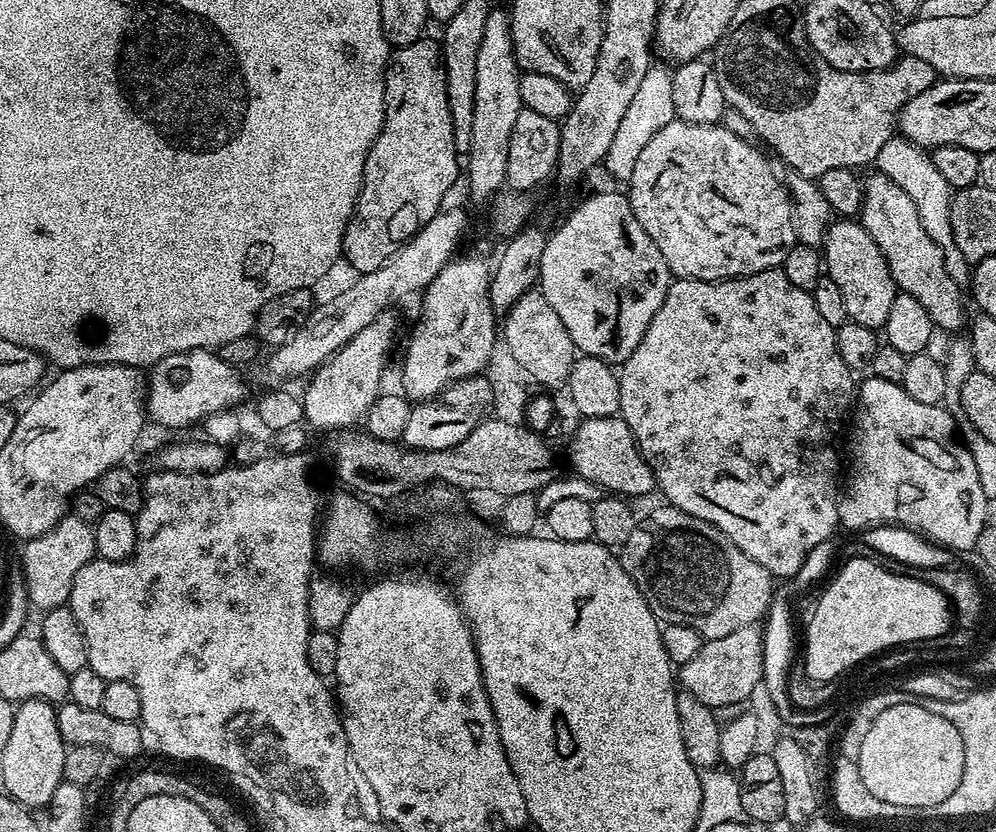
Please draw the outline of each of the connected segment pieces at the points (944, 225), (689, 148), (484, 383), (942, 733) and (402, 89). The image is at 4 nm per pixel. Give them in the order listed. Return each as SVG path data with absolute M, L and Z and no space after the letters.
M893 136L882 146L874 165L875 171L881 172L894 186L902 186L914 202L914 210L918 210L918 218L922 218L922 230L938 242L938 246L944 255L946 270L950 270L950 278L961 286L967 285L970 280L970 265L966 258L962 258L962 250L958 250L954 243L954 230L950 230L950 202L952 201L953 188L942 178L938 166L934 166L931 155L925 149L919 148L914 142L910 142L901 136Z
M675 119L662 126L662 130L658 130L658 134L654 134L654 138L650 138L650 143L643 147L642 154L638 156L634 165L634 172L626 182L626 195L634 210L634 218L638 218L638 226L642 226L646 234L650 234L662 258L666 258L666 266L673 277L682 280L733 280L739 276L758 274L762 270L780 268L786 254L798 242L795 214L787 183L772 169L771 162L755 148L754 144L751 139L739 137L720 124L691 124L685 120Z
M484 374L472 376L469 380L456 380L448 385L432 400L417 403L411 409L402 437L409 448L417 448L423 452L430 450L446 450L458 446L474 426L478 426L493 411L492 399L494 391Z
M918 705L892 706L874 718L874 726L870 726L859 752L855 753L854 761L867 789L875 797L890 802L897 810L922 809L945 801L957 789L963 774L961 742L958 730L946 718L940 718Z
M429 38L410 42L410 46L395 49L388 57L384 71L384 121L382 130L366 154L364 181L356 208L344 231L343 259L353 268L353 273L363 274L381 268L402 245L430 218L445 207L444 199L456 184L456 175L461 175L462 160L454 146L454 126L450 118L450 102L446 98L446 74L442 48Z

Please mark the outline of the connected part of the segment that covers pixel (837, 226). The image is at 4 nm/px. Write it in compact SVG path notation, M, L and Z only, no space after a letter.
M836 218L827 225L822 255L826 275L838 285L849 321L858 326L883 329L898 289L882 250L878 250L878 242L874 242L863 224L855 219Z

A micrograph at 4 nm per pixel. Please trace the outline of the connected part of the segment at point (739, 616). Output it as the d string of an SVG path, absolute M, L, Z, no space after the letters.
M671 506L663 507L654 509L649 516L641 515L636 521L634 530L630 533L630 538L626 538L626 542L618 549L620 565L624 567L626 574L632 576L632 581L638 586L642 598L646 598L646 602L657 620L664 624L690 626L694 630L698 630L698 634L705 640L726 638L726 634L734 634L734 630L742 630L742 626L750 626L763 621L768 607L772 605L774 595L774 589L772 589L774 577L766 570L766 566L758 566L758 562L754 562L754 558L750 558L750 554L742 554L742 550L738 550L738 546L734 546L734 542L730 542L730 538L726 538L726 534L722 534L722 530L718 530L710 522L702 522L702 518L694 518L694 514L686 514Z

